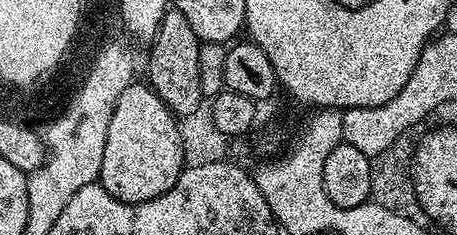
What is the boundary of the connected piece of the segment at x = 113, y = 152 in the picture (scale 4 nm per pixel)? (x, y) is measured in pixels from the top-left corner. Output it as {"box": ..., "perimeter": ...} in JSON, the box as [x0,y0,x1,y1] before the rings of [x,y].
{"box":[98,82,184,204],"perimeter":[[[146,82],[129,84],[112,110],[98,180],[112,198],[129,204],[160,198],[180,178],[184,167],[179,121]]]}

